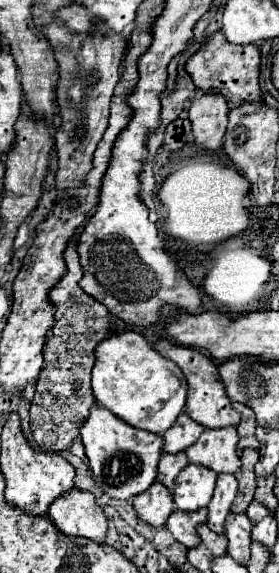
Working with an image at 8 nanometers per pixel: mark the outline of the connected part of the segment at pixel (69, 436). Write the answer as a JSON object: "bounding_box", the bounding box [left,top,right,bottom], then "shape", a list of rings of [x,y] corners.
{"bounding_box":[30,232,114,452],"shape":[[[78,232],[70,238],[64,250],[64,262],[68,272],[64,278],[52,286],[48,292],[48,300],[54,306],[54,326],[44,344],[44,368],[40,372],[36,394],[30,404],[30,428],[34,442],[44,452],[62,452],[68,450],[70,444],[78,438],[78,430],[88,418],[92,406],[96,406],[94,392],[90,388],[90,370],[94,366],[94,350],[96,346],[110,336],[110,328],[114,330],[114,320],[108,308],[88,296],[80,286],[82,266],[78,262]]]}

